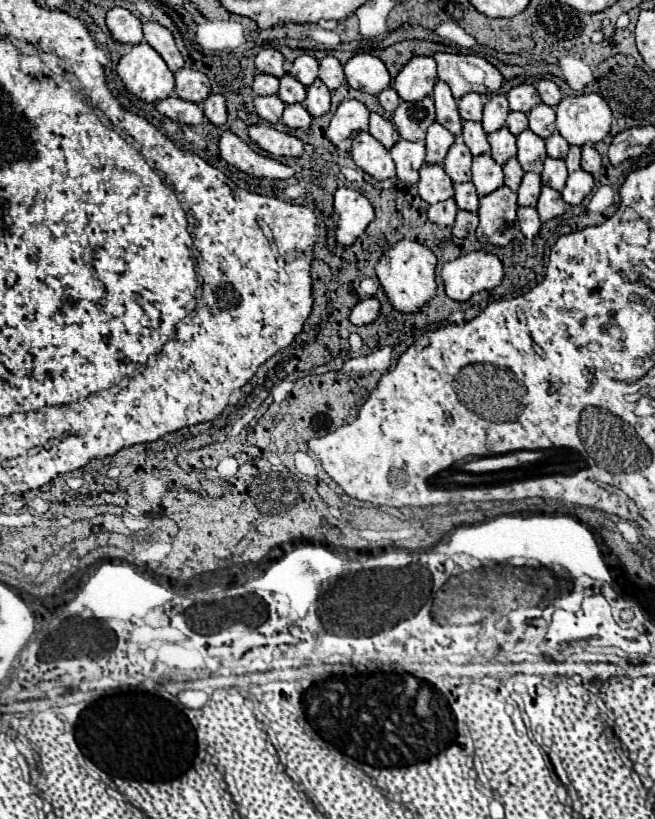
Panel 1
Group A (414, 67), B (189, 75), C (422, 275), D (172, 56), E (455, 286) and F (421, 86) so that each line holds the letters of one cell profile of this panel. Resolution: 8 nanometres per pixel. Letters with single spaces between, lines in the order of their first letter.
A F
B
C
D
E

